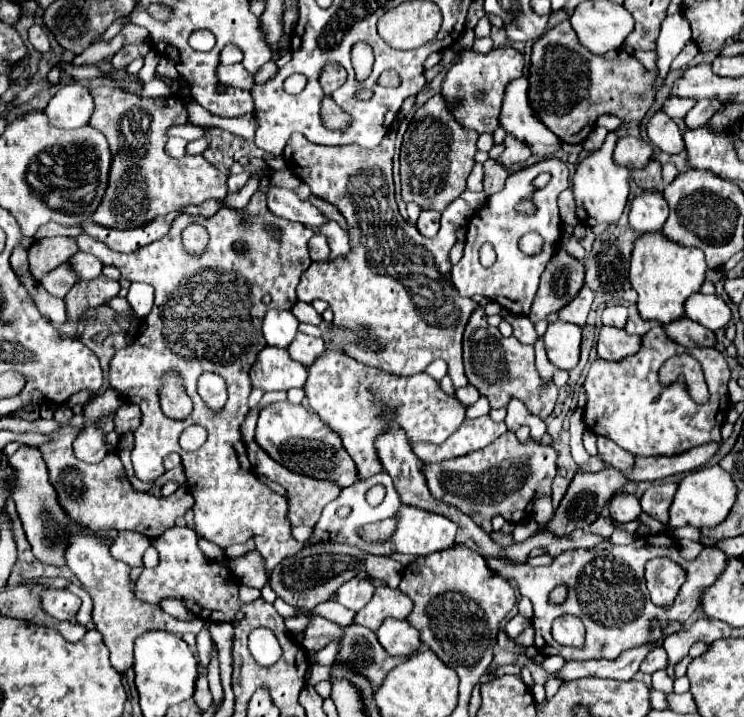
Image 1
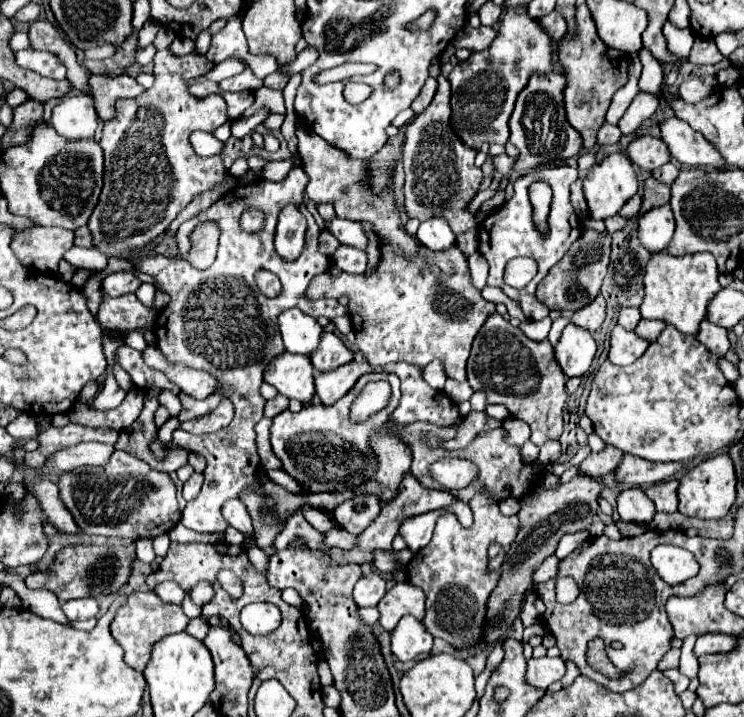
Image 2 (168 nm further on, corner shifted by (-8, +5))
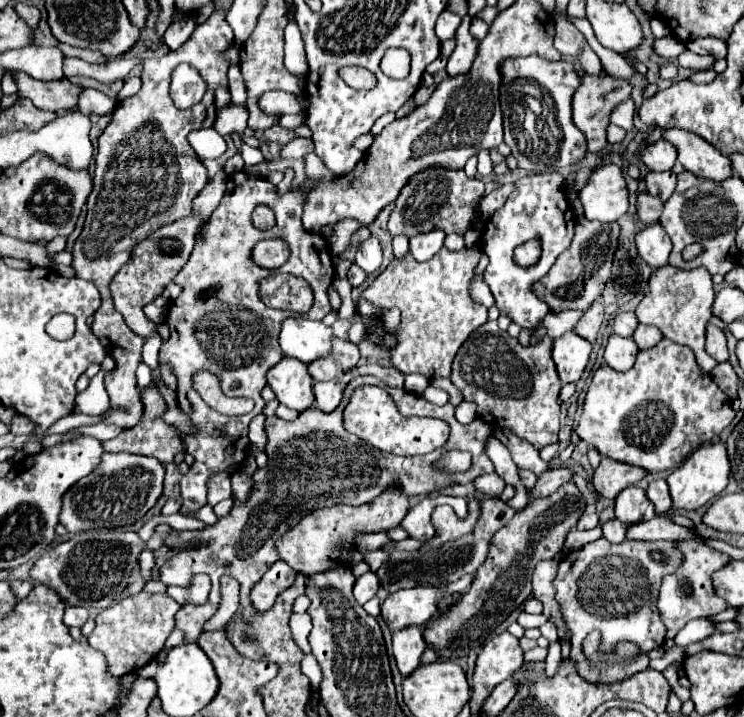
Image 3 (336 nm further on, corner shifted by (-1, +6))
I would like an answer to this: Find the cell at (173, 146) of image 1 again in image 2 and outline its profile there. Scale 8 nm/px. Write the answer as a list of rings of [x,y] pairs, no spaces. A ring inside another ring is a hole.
[[[207,131],[191,133],[191,145],[193,145],[195,153],[201,157],[213,157],[223,151],[223,141],[215,139],[215,135],[207,133]]]

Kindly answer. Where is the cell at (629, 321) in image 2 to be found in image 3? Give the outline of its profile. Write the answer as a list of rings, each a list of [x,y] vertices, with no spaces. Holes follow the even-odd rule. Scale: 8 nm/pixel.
[[[622,312],[614,318],[614,332],[620,336],[626,336],[626,338],[632,336],[636,326],[638,326],[638,318],[634,312]]]

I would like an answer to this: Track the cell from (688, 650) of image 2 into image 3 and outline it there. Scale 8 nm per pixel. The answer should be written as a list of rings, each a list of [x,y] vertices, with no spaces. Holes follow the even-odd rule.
[[[700,618],[700,620],[692,620],[690,624],[686,624],[674,638],[676,646],[688,646],[692,642],[700,642],[706,636],[712,636],[716,632],[718,622],[708,620],[708,618]]]

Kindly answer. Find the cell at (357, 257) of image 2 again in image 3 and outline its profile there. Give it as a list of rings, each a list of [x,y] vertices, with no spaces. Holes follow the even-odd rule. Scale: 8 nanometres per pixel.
[[[352,264],[350,270],[348,270],[348,282],[352,286],[360,286],[364,280],[366,280],[366,272],[358,264]]]

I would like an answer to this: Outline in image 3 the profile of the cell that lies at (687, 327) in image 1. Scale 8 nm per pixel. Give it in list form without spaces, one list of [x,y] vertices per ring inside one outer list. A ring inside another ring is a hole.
[[[708,324],[706,326],[706,352],[716,358],[718,362],[728,360],[728,348],[726,348],[726,336],[720,328]]]

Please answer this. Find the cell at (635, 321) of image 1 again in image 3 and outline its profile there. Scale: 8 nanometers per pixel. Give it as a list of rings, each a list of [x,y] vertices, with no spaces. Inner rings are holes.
[[[638,324],[636,332],[634,332],[634,336],[632,336],[632,340],[638,344],[640,350],[656,346],[662,338],[664,338],[664,336],[662,336],[662,332],[660,332],[658,328],[654,328],[654,326],[644,326],[644,324]]]

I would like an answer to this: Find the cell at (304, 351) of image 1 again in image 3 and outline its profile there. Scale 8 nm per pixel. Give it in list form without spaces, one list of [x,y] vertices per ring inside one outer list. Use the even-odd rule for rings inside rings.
[[[332,338],[332,350],[326,358],[314,360],[308,364],[308,372],[314,380],[328,380],[334,376],[344,374],[346,370],[354,368],[360,360],[358,346],[352,344],[350,340],[340,340]]]

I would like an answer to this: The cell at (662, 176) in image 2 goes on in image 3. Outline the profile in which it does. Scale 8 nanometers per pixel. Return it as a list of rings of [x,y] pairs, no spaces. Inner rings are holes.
[[[672,170],[646,172],[644,182],[646,182],[646,190],[652,196],[658,196],[662,202],[666,202],[670,198],[670,194],[674,192],[674,188],[676,188],[676,174]]]

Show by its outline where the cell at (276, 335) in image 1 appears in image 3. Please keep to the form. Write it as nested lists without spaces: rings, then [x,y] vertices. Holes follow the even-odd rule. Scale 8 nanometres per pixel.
[[[296,316],[286,318],[282,322],[280,348],[284,356],[292,356],[308,364],[330,352],[330,338],[332,338],[330,326]]]

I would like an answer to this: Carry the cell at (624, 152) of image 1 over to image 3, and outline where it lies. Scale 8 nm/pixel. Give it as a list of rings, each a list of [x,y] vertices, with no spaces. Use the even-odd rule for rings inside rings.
[[[658,140],[652,144],[646,144],[640,150],[640,162],[654,172],[662,172],[662,170],[670,170],[676,162],[676,148],[666,142],[666,140]]]

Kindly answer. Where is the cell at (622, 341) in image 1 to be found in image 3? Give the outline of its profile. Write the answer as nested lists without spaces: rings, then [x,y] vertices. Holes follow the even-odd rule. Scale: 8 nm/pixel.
[[[616,332],[610,334],[608,344],[604,348],[604,360],[610,368],[614,368],[618,372],[630,370],[634,366],[636,354],[638,354],[638,346],[634,344],[632,338],[618,336]]]

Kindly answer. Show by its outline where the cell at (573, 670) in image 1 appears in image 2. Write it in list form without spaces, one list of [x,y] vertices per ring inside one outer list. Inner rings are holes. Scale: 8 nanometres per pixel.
[[[531,657],[527,661],[525,681],[529,681],[531,687],[547,691],[547,687],[559,681],[565,675],[565,671],[567,671],[565,661],[561,657],[541,657],[541,659]]]

